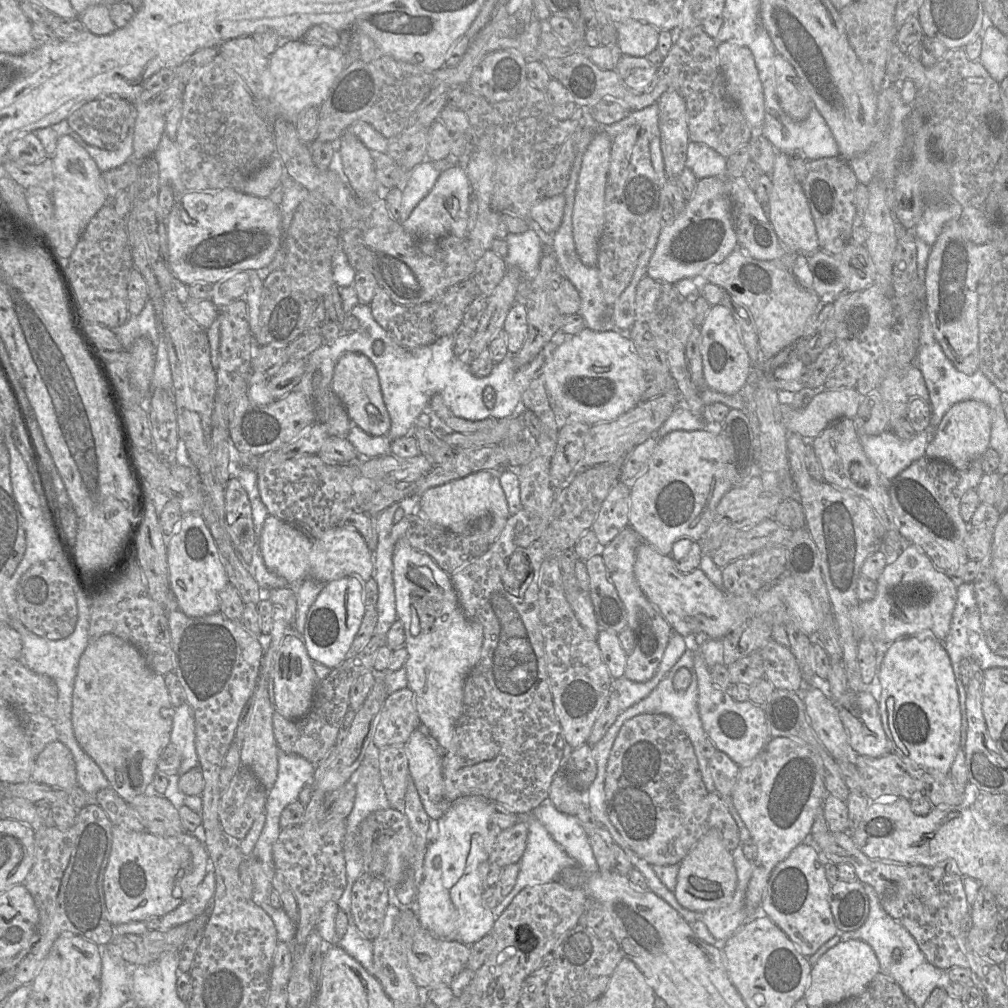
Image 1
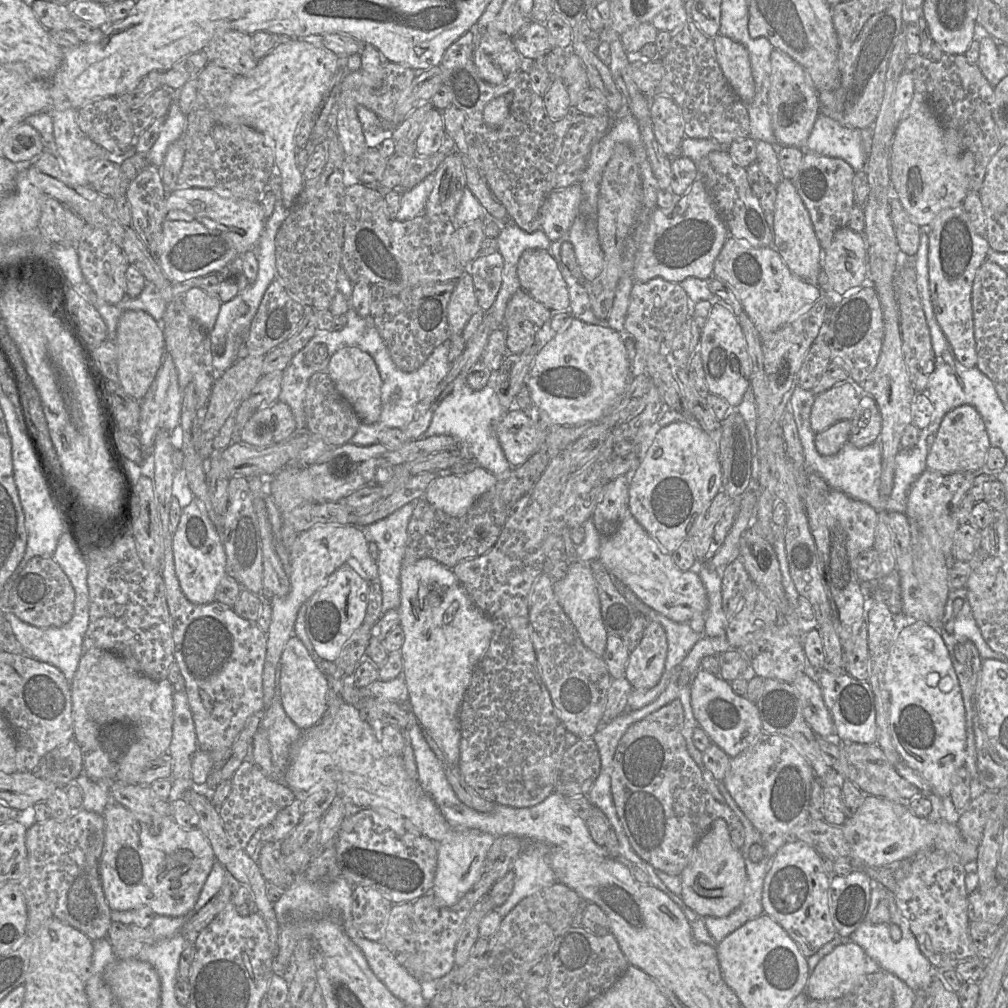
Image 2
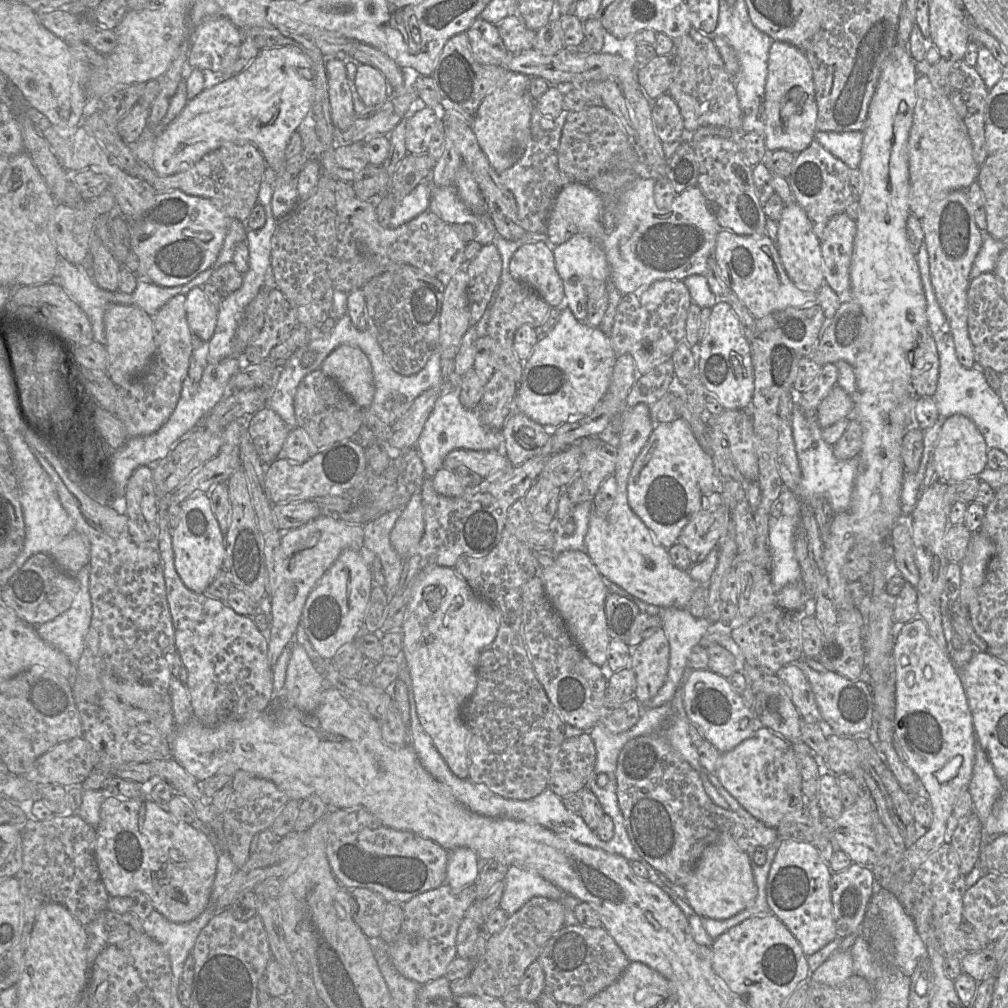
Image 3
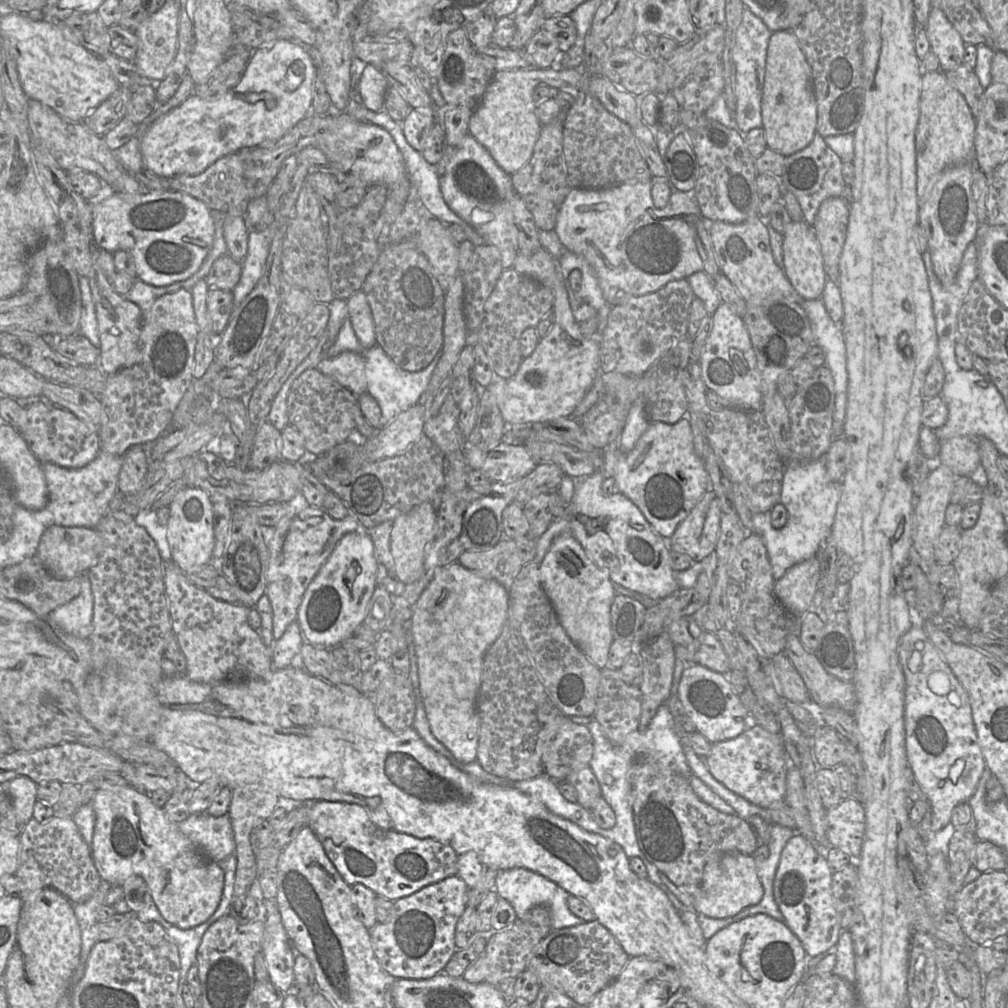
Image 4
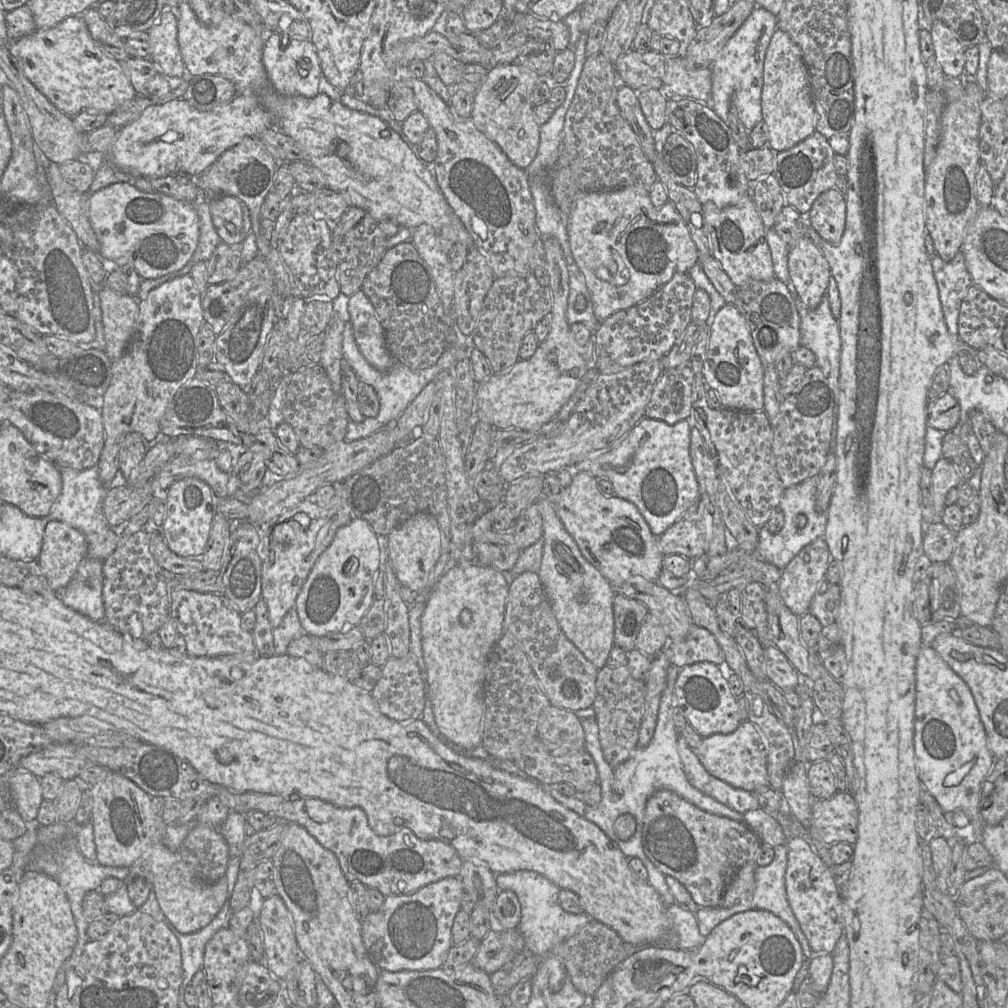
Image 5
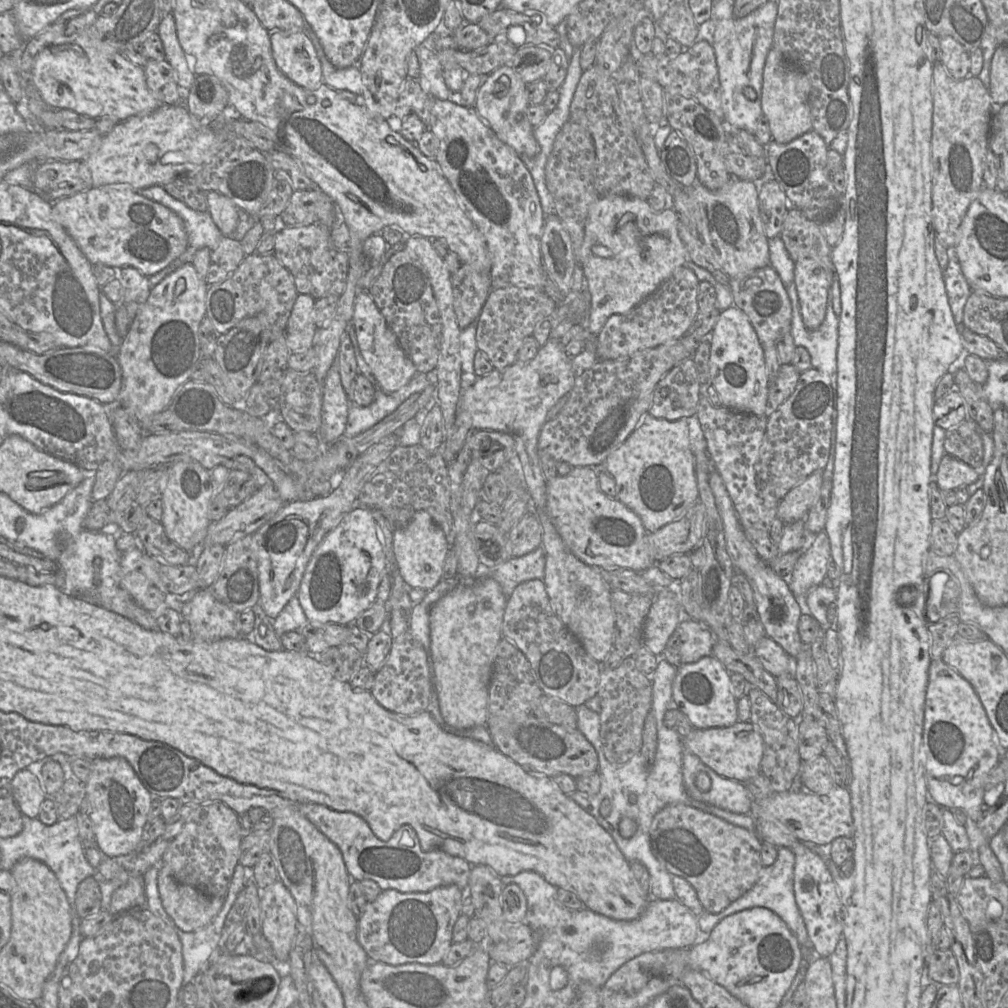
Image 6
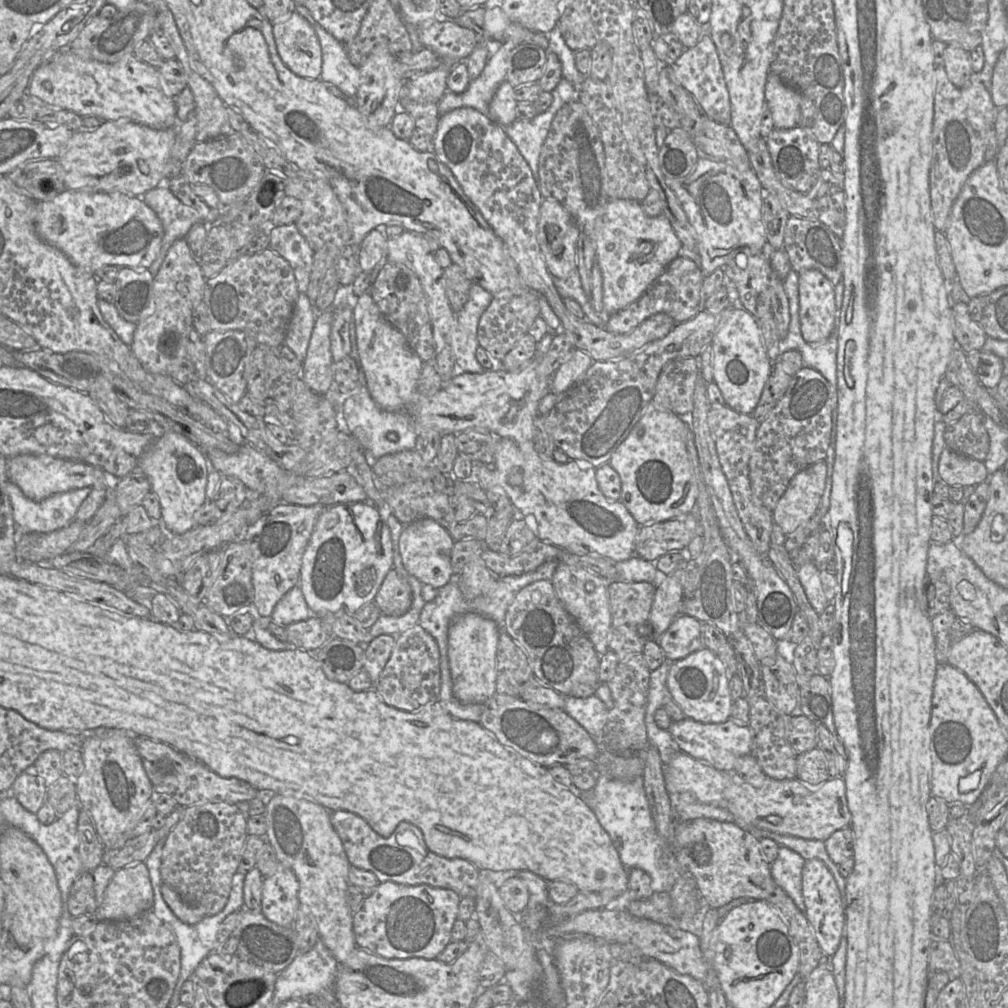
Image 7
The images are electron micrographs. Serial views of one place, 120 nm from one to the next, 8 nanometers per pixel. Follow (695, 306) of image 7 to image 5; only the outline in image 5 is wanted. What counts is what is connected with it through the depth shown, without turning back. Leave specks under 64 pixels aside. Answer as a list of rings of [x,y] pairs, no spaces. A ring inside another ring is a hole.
[[[678,273],[650,297],[625,310],[615,312],[594,333],[595,368],[601,374],[614,374],[636,363],[661,359],[676,343],[680,335],[692,322],[692,305],[697,287],[687,273]]]

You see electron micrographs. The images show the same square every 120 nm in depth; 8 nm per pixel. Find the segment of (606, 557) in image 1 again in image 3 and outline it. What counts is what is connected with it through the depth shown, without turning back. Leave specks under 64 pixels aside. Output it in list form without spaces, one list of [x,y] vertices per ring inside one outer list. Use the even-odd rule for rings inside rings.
[[[662,628],[632,648],[629,667],[635,673],[634,697],[639,704],[649,702],[663,686],[668,673],[669,659],[670,646]]]

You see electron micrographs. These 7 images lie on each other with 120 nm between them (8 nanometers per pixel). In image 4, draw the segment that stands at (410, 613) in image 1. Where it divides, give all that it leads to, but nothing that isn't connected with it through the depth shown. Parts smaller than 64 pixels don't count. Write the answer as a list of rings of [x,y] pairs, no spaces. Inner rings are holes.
[[[456,561],[436,569],[411,618],[420,694],[431,732],[461,763],[476,761],[476,698],[483,659],[507,621],[508,608],[509,593],[500,583],[482,578]]]

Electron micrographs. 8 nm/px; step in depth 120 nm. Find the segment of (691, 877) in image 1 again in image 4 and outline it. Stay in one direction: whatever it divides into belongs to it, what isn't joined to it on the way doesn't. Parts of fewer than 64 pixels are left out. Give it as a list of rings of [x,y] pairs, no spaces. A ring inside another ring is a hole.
[[[726,853],[706,863],[698,897],[693,898],[693,910],[710,918],[727,918],[757,904],[762,897],[763,886],[757,875],[753,855]]]

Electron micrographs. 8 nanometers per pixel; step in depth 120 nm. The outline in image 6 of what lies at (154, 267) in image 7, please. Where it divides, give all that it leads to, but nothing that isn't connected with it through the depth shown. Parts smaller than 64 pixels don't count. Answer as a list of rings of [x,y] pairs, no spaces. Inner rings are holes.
[[[153,185],[138,190],[142,196],[156,201],[176,213],[183,221],[187,234],[186,250],[159,272],[148,276],[153,288],[164,277],[185,263],[192,263],[194,254],[201,248],[215,249],[223,235],[208,211],[197,211],[166,192],[162,185]]]

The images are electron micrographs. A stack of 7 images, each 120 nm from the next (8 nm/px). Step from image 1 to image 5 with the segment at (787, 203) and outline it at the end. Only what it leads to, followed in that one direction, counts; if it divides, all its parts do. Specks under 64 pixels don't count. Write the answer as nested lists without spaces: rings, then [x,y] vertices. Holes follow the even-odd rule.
[[[808,237],[790,247],[788,271],[802,302],[816,309],[827,293],[832,274],[826,258]]]

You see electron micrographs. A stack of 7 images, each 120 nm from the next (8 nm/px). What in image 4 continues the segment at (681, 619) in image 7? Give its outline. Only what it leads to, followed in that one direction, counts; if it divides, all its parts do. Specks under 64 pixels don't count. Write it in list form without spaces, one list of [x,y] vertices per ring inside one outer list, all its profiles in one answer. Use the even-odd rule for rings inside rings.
[[[705,630],[700,635],[700,646],[694,655],[693,663],[721,674],[726,674],[731,670],[722,644],[715,635]]]

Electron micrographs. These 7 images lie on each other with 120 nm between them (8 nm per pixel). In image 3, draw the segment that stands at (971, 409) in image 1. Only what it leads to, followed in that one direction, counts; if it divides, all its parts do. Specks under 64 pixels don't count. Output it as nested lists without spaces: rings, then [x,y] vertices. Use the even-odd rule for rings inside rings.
[[[962,414],[948,417],[933,450],[932,464],[936,477],[947,484],[957,484],[977,476],[987,467],[987,451],[984,437],[970,418]]]

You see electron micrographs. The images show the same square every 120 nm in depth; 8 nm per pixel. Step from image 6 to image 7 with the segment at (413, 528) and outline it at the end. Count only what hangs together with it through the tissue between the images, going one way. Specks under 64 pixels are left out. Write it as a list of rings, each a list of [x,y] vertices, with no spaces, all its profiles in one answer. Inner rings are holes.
[[[419,519],[405,525],[399,538],[399,552],[405,570],[422,584],[442,588],[454,580],[451,568],[454,542],[448,531],[433,519]]]

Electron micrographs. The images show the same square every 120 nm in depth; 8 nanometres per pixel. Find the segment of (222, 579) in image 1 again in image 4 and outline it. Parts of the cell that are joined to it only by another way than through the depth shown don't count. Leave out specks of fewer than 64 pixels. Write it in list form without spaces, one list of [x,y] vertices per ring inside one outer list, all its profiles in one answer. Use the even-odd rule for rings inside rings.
[[[186,487],[169,505],[167,541],[173,563],[184,573],[193,571],[213,561],[215,546],[213,502],[207,491],[198,487]]]

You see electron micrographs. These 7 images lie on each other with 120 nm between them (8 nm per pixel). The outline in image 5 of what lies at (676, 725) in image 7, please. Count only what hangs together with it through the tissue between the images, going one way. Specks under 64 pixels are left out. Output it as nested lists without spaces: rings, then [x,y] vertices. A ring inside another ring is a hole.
[[[742,721],[732,733],[716,733],[704,737],[701,745],[694,751],[711,775],[734,788],[755,792],[759,788],[769,786],[766,740],[756,725],[750,721]]]

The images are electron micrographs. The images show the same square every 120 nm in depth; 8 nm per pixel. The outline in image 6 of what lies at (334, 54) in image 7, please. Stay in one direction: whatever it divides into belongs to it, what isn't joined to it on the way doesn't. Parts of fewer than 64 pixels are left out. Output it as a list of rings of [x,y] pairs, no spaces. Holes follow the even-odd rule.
[[[305,18],[304,25],[305,33],[309,34],[322,65],[322,73],[324,73],[323,83],[330,86],[334,90],[348,90],[355,95],[361,95],[362,76],[358,65],[352,65],[343,69],[336,68],[326,57],[317,35]]]

